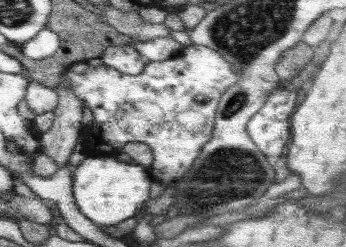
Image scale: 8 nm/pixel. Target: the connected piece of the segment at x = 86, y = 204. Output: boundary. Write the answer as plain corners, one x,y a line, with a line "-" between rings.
87,155
73,173
73,197
77,209
100,226
115,226
129,217
136,217
149,199
152,182
149,168
136,162
128,163
103,155

